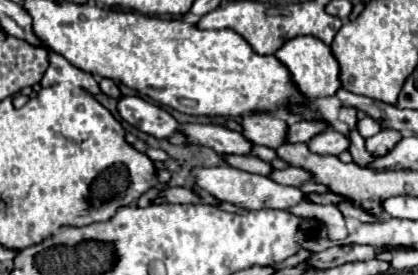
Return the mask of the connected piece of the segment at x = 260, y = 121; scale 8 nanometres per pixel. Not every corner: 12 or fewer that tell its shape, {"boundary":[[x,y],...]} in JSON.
{"boundary":[[251,113],[243,137],[277,149],[285,143],[287,123],[269,113]]}

